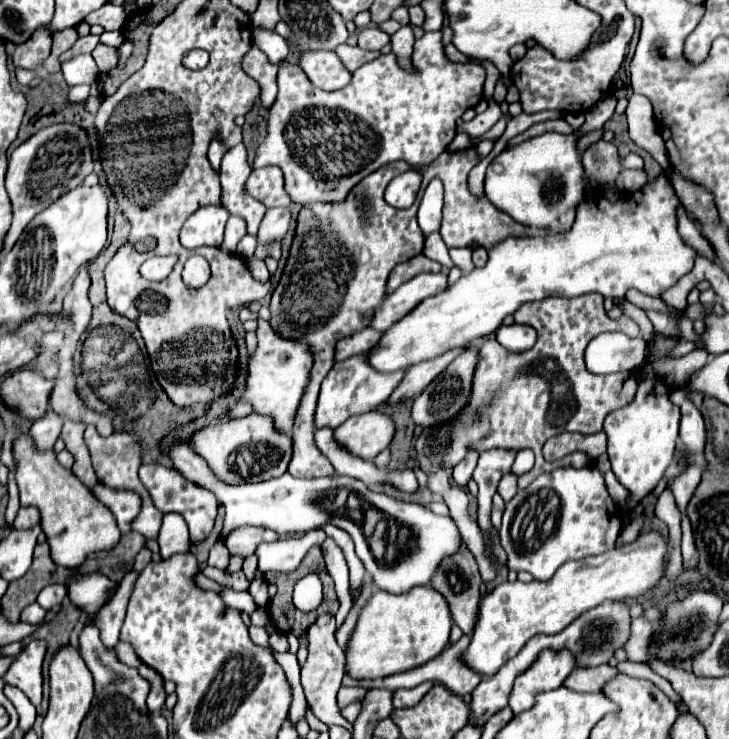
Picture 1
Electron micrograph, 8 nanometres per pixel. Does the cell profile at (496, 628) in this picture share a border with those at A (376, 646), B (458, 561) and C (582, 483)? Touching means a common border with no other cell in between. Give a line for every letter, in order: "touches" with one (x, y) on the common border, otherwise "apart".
A: apart
B: touches (476, 616)
C: touches (573, 560)

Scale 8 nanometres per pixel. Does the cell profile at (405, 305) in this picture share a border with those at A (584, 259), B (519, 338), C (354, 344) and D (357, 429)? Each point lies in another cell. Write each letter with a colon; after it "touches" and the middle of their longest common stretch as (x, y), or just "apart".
A: touches (413, 308)
B: apart
C: touches (376, 329)
D: apart

